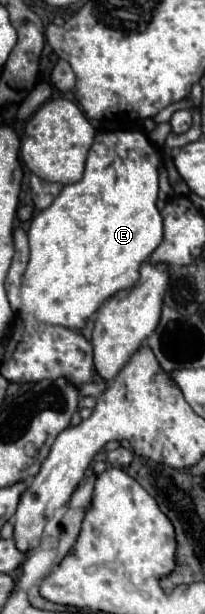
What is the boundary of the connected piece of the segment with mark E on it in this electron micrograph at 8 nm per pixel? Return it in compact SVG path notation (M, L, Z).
M97 131L95 135L95 143L89 149L87 155L87 165L85 165L85 175L79 183L73 185L65 185L63 191L57 195L57 199L43 211L39 211L31 223L29 223L29 247L31 247L31 259L21 283L21 299L23 299L23 311L33 313L41 323L49 323L49 325L63 325L69 329L81 329L85 325L85 321L101 307L101 303L105 299L109 299L113 293L131 287L137 279L139 279L139 267L149 261L149 255L161 245L163 239L163 217L157 209L157 193L159 193L159 165L161 165L161 153L159 149L147 139L145 133L141 131Z

